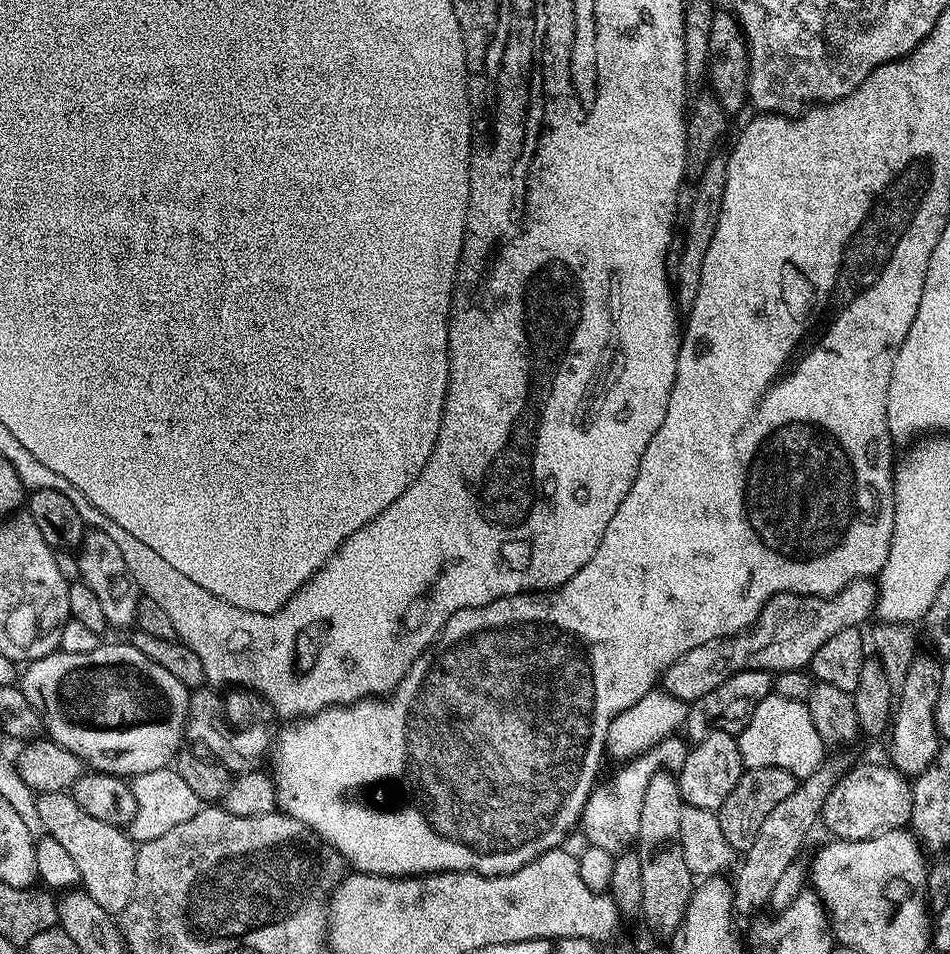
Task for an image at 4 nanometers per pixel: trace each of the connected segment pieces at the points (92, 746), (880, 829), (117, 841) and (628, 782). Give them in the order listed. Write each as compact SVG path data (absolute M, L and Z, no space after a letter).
M130 642L124 644L101 643L90 654L70 654L55 651L31 661L18 680L26 702L34 706L42 718L44 732L56 744L70 750L89 769L108 772L111 776L131 778L150 770L167 768L177 759L180 743L185 743L188 727L188 697L190 689L174 674L162 670L158 662L146 658Z
M860 764L832 785L820 820L837 840L865 840L890 830L907 829L912 819L912 784L895 768L884 764Z
M68 792L39 793L36 797L36 805L38 806L38 814L42 818L45 833L52 836L54 841L58 842L70 854L71 860L77 866L80 875L79 883L82 885L83 891L88 892L90 898L94 898L94 902L98 902L98 906L102 906L102 910L113 914L120 913L129 904L134 890L134 866L136 865L137 847L129 833L121 830L115 824L98 822L98 818L86 814L86 810L82 810L82 806L78 806L75 795Z
M674 734L665 737L658 744L649 747L646 753L623 763L626 765L618 769L610 780L601 781L593 788L578 821L586 842L613 854L627 849L635 841L641 822L642 798L645 797L648 785L648 772L655 771L657 767L678 772L685 765L688 749L689 745L685 739L680 740Z

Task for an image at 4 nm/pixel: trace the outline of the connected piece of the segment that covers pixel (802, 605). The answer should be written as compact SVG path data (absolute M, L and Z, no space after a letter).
M865 578L848 584L837 596L801 598L791 594L775 596L760 612L750 631L735 639L715 640L702 646L694 646L682 658L678 658L662 677L663 691L681 702L691 702L710 694L714 686L722 686L726 678L744 672L747 668L761 668L764 672L779 674L809 667L820 647L838 630L860 628L863 620L873 615L878 588L871 579Z

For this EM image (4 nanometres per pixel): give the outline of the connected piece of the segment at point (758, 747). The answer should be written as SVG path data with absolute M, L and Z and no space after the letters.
M775 694L758 702L746 730L740 732L738 743L745 769L781 768L794 774L800 782L821 771L823 764L820 763L826 755L822 738L818 738L818 730L814 730L814 718L810 718L807 703Z

